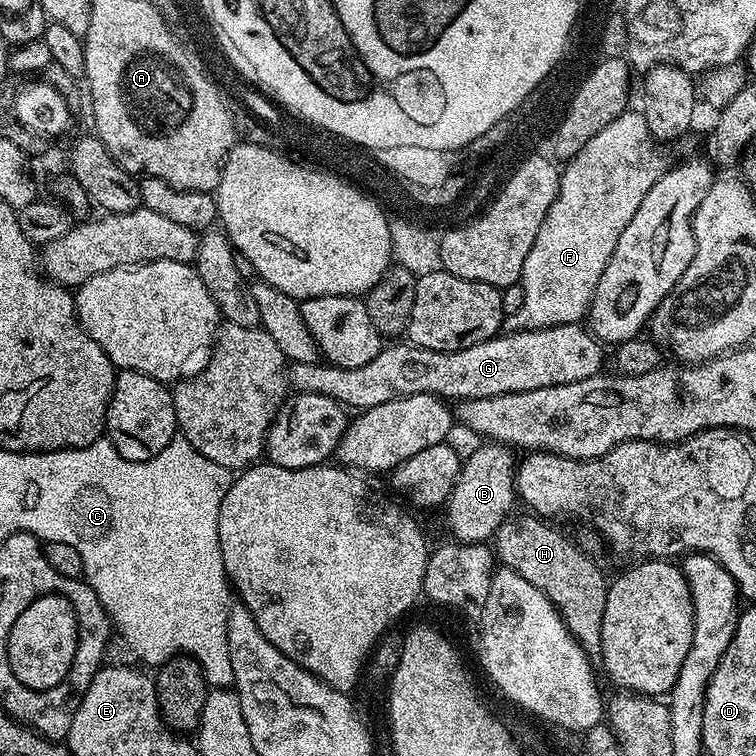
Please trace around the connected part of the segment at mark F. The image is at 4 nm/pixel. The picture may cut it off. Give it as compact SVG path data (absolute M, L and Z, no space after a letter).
M625 110L618 118L614 118L614 122L602 126L602 130L598 130L594 134L594 138L590 138L590 142L586 142L586 146L582 146L582 150L578 150L578 154L574 154L574 158L563 165L556 201L550 206L546 218L542 218L542 226L538 226L538 238L534 238L534 246L530 246L530 254L526 254L526 262L522 266L520 275L520 285L524 291L522 310L507 317L506 324L511 331L525 332L531 328L553 328L559 324L580 324L587 317L588 305L591 304L592 295L598 286L598 278L602 278L602 270L606 270L606 266L614 254L614 246L618 246L618 238L622 234L622 230L626 230L626 222L630 222L630 218L634 218L634 210L638 210L638 206L642 202L642 198L646 198L650 186L654 186L654 182L658 182L658 178L662 178L662 174L668 171L669 161L664 161L663 154L656 149L659 148L657 141L652 139L650 130L644 121L643 111L632 111Z

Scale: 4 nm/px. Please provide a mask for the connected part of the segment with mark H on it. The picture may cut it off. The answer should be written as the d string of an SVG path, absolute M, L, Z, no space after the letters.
M532 514L524 515L528 516L520 516L517 520L514 520L515 518L506 519L504 524L497 529L494 535L495 559L503 567L522 574L522 578L526 578L526 582L530 582L530 586L538 586L538 590L542 590L542 594L546 594L546 598L556 605L561 619L564 620L572 637L580 643L582 650L588 653L589 657L599 657L602 646L602 610L606 610L609 577L604 577L603 570L578 545L571 544L558 529L551 528L548 525L551 523Z

